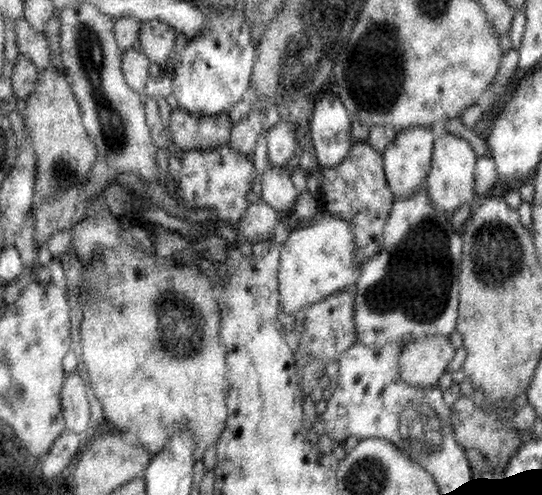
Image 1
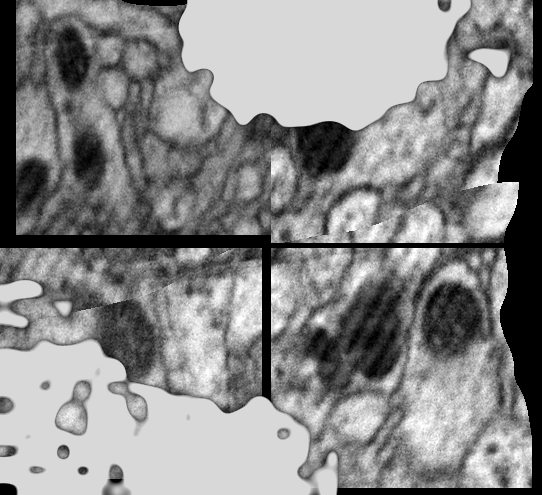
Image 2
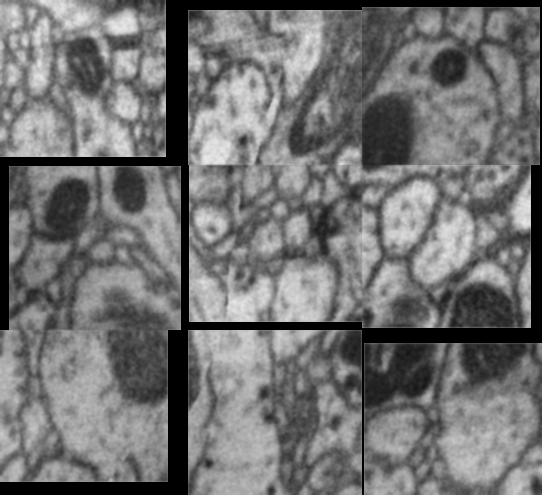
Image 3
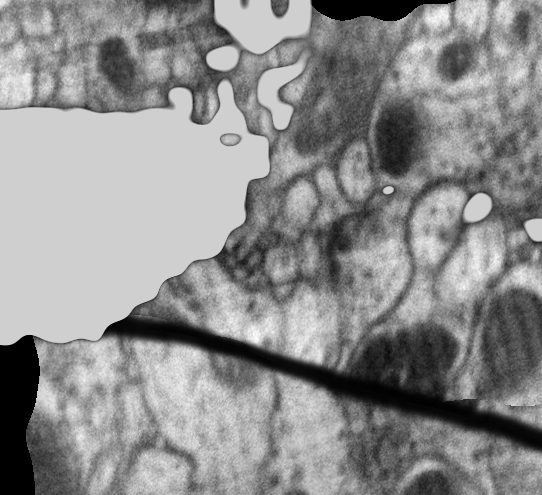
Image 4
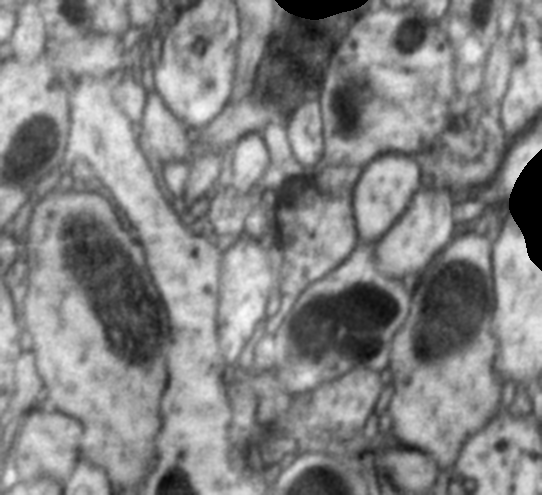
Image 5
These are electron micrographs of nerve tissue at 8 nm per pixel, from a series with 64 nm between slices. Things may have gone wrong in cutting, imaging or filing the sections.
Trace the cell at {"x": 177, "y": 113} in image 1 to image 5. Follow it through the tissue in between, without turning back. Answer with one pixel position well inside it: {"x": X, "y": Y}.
{"x": 162, "y": 137}

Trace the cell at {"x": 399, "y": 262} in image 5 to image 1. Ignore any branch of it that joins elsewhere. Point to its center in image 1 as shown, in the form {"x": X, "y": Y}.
{"x": 453, "y": 183}

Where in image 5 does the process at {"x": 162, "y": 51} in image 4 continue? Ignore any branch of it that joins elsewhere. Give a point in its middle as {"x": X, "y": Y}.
{"x": 113, "y": 20}

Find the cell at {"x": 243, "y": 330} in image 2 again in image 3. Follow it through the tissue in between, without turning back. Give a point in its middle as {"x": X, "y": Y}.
{"x": 306, "y": 290}

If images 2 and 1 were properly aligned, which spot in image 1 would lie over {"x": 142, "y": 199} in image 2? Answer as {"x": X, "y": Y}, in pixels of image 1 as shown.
{"x": 175, "y": 177}

